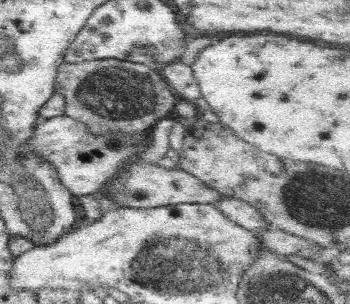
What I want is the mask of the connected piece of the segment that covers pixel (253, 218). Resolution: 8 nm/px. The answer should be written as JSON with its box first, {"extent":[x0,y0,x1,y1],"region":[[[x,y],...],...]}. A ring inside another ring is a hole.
{"extent":[216,197,271,233],"region":[[[224,197],[216,203],[216,206],[231,220],[241,227],[259,233],[264,229],[270,229],[271,225],[266,222],[263,214],[260,214],[252,205],[246,201],[231,197]]]}

